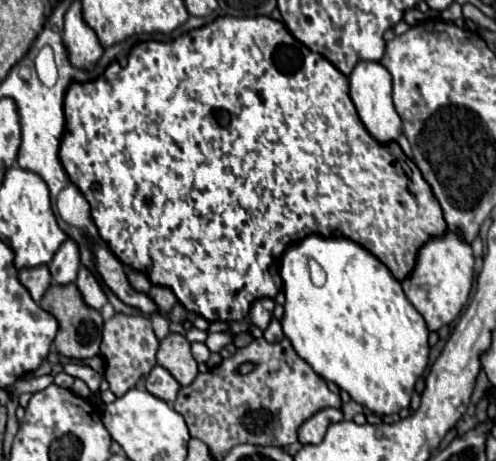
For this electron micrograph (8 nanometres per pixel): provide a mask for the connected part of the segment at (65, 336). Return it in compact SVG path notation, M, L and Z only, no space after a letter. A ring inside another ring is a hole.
M73 282L67 284L67 286L51 284L49 290L45 292L45 296L41 298L39 306L43 310L51 312L59 322L59 330L57 330L57 336L55 336L55 348L57 348L59 354L63 354L67 358L75 358L75 360L93 358L93 356L99 354L101 330L103 330L101 312L83 302L83 296L79 294L79 288Z

